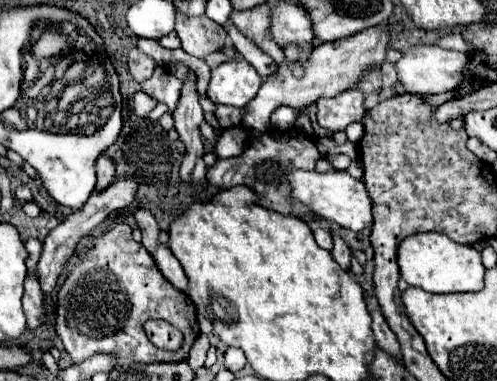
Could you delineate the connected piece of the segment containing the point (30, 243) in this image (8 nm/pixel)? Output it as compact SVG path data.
M28 238L26 240L26 250L30 254L28 258L28 274L38 274L36 270L36 264L40 260L40 250L42 250L42 242L38 238Z

